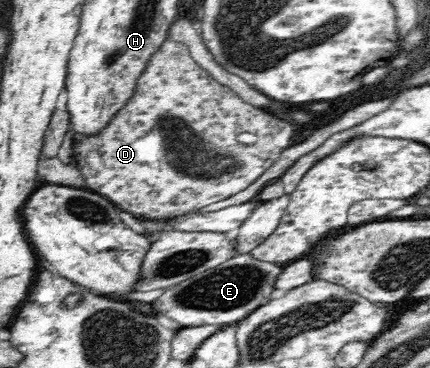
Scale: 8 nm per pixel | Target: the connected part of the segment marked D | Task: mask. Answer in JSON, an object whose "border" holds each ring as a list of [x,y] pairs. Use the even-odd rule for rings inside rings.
{"border":[[[165,40],[159,50],[149,58],[145,72],[139,76],[137,86],[133,96],[127,100],[127,104],[111,118],[111,122],[97,134],[76,134],[74,138],[74,149],[71,154],[71,164],[81,171],[81,177],[85,181],[86,188],[107,197],[114,205],[121,208],[125,212],[130,212],[137,218],[144,220],[164,220],[183,217],[184,215],[195,213],[199,208],[209,206],[213,202],[231,198],[237,192],[245,190],[249,184],[253,184],[277,158],[285,148],[291,145],[295,130],[289,122],[275,118],[273,114],[263,112],[261,108],[249,106],[247,102],[243,102],[238,94],[233,90],[229,90],[227,86],[219,84],[195,59],[190,55],[190,50],[185,44]]]}

